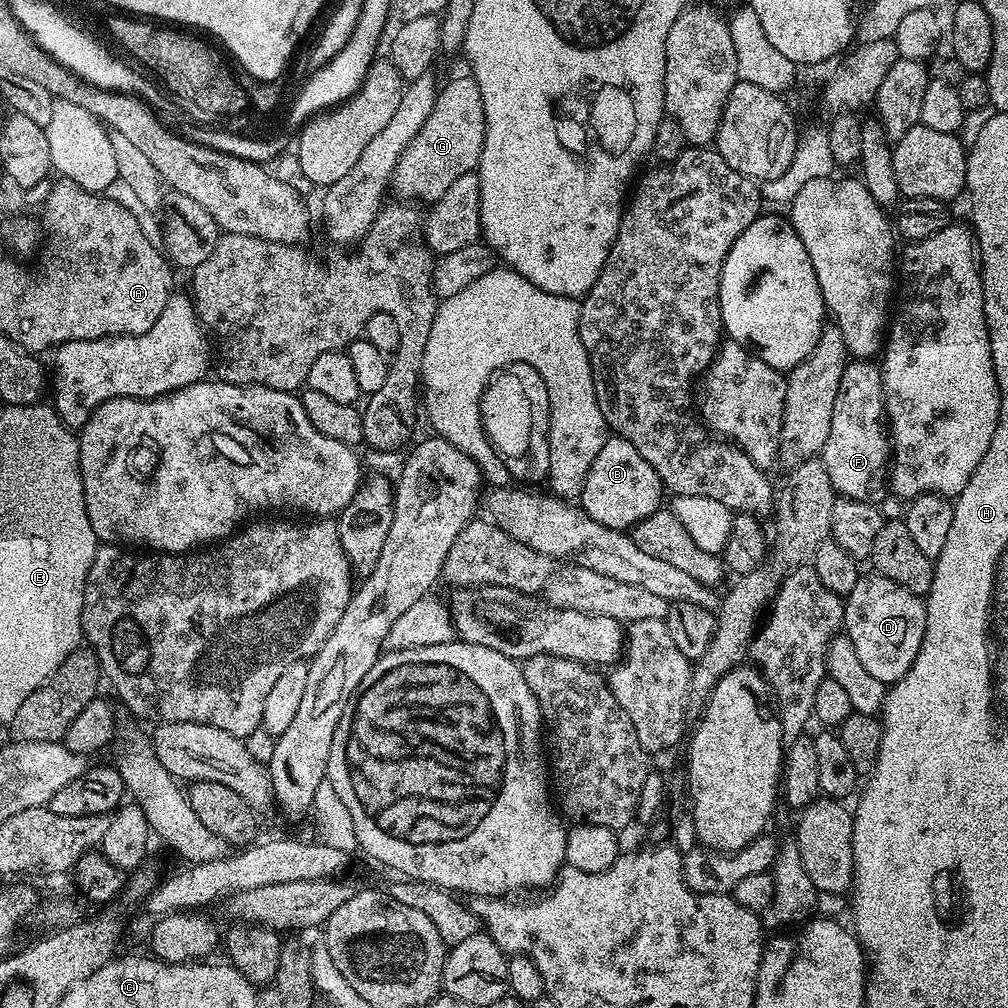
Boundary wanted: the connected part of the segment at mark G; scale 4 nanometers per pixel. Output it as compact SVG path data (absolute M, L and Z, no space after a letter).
M471 74L454 77L445 88L443 85L437 91L430 118L426 118L418 134L406 146L402 158L398 158L398 166L394 166L392 174L391 191L396 191L400 198L417 196L427 202L442 198L442 194L462 178L462 174L477 171L485 134L486 118L478 82Z

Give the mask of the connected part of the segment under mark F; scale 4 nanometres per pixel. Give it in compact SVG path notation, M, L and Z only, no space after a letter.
M852 358L842 370L842 382L838 382L834 414L830 418L830 434L826 434L826 446L818 454L818 459L826 466L826 474L830 474L830 482L837 497L879 505L884 488L886 492L890 425L884 411L881 365L872 363L876 362Z

